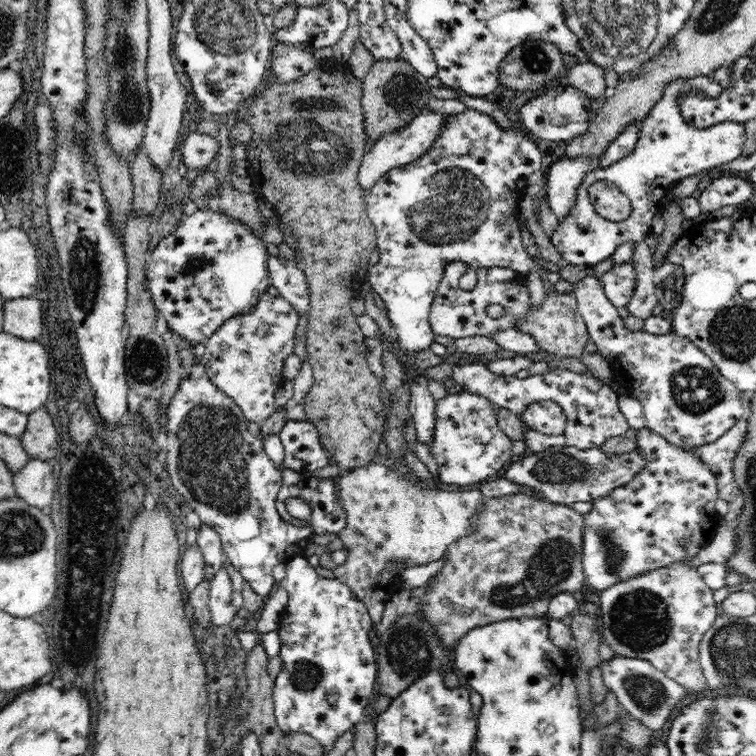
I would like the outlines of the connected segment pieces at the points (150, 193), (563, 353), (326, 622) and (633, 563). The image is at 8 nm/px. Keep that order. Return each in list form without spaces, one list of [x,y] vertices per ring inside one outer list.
[[[142,147],[133,156],[131,163],[133,184],[133,212],[136,215],[152,216],[157,214],[156,206],[160,202],[160,185],[163,172],[160,173]]]
[[[551,288],[551,290],[548,295],[544,296],[541,307],[536,309],[531,305],[528,308],[528,313],[524,316],[524,320],[514,324],[514,328],[532,335],[542,351],[558,357],[579,358],[585,352],[584,346],[586,346],[589,338],[587,336],[586,323],[579,316],[576,295],[574,291],[559,294],[554,288]]]
[[[303,554],[292,558],[285,565],[287,573],[281,584],[288,592],[288,604],[279,619],[277,629],[282,643],[279,652],[282,670],[274,679],[275,719],[285,734],[309,734],[318,740],[326,751],[330,751],[344,732],[348,732],[360,720],[365,720],[364,708],[373,695],[378,672],[368,637],[374,623],[367,606],[358,600],[349,586],[336,578],[322,578]]]
[[[646,427],[637,429],[636,446],[645,458],[645,465],[636,478],[626,486],[614,488],[606,498],[594,500],[592,510],[584,515],[584,558],[581,563],[586,582],[601,591],[658,568],[682,565],[683,561],[706,550],[720,526],[721,516],[716,511],[719,500],[717,476],[698,455],[690,449],[672,445],[662,435]]]

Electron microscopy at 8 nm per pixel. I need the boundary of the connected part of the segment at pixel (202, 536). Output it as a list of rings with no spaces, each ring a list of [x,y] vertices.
[[[203,523],[202,528],[198,531],[197,546],[203,555],[204,563],[206,563],[204,579],[208,579],[210,582],[213,574],[218,572],[218,569],[223,566],[227,559],[223,552],[221,537],[212,526]]]

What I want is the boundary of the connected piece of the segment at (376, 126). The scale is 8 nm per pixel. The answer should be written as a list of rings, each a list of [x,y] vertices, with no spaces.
[[[382,60],[376,61],[363,79],[361,105],[363,108],[364,128],[368,135],[368,150],[372,149],[382,136],[406,128],[426,106],[433,96],[431,84],[422,74],[406,61]]]

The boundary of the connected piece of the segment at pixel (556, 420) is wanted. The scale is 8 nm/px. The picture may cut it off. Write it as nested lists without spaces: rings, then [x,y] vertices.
[[[551,400],[530,403],[521,414],[521,420],[528,428],[552,438],[562,434],[566,426],[564,409]]]

